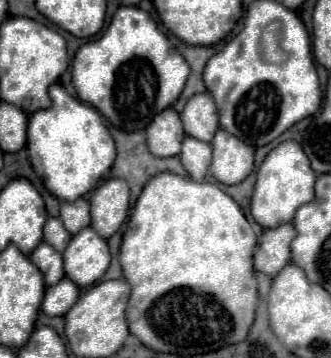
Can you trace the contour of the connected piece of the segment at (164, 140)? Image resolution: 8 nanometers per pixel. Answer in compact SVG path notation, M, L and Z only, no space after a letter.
M167 107L157 113L147 127L147 147L155 157L175 157L181 151L181 141L185 133L179 115Z

